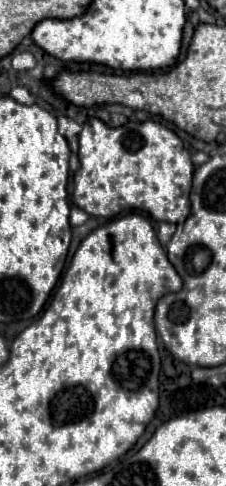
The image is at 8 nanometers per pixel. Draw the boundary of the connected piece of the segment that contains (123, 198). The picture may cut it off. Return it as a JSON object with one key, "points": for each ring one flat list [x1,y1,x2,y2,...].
{"points":[[92,117,78,143,80,167,74,173,74,205,94,217,116,217,126,211,146,211,154,221,182,223,190,215,190,185,194,165,180,137,154,121,126,123,110,129]]}

